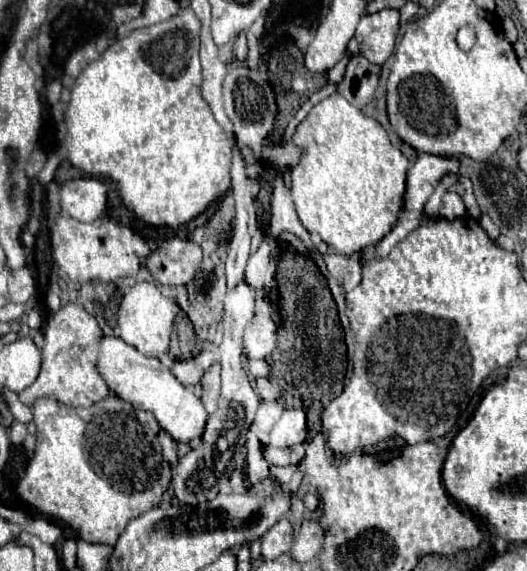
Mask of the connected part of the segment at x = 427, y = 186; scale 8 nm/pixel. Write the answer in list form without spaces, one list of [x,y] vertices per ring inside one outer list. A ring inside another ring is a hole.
[[[419,154],[407,174],[405,210],[421,210],[445,174],[457,174],[461,162],[449,156]]]

